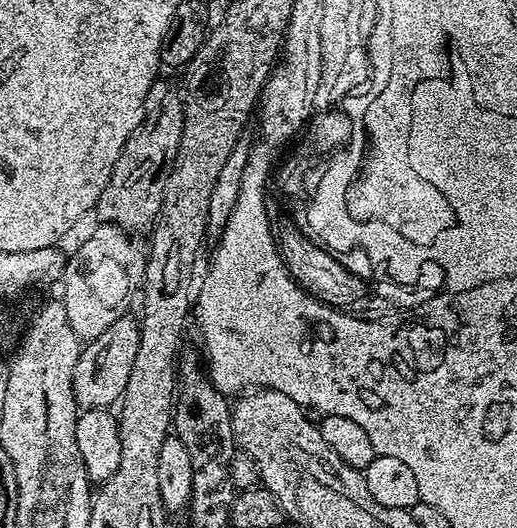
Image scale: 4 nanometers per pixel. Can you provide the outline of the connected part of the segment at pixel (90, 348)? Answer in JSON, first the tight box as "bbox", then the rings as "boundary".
{"bbox":[72,314,139,409],"boundary":[[[126,314],[118,318],[114,326],[106,326],[98,338],[87,341],[81,347],[78,366],[74,366],[72,371],[74,398],[81,409],[111,409],[123,397],[130,382],[130,370],[134,370],[134,358],[138,358],[139,345],[139,319],[135,315],[132,317],[132,314]]]}

